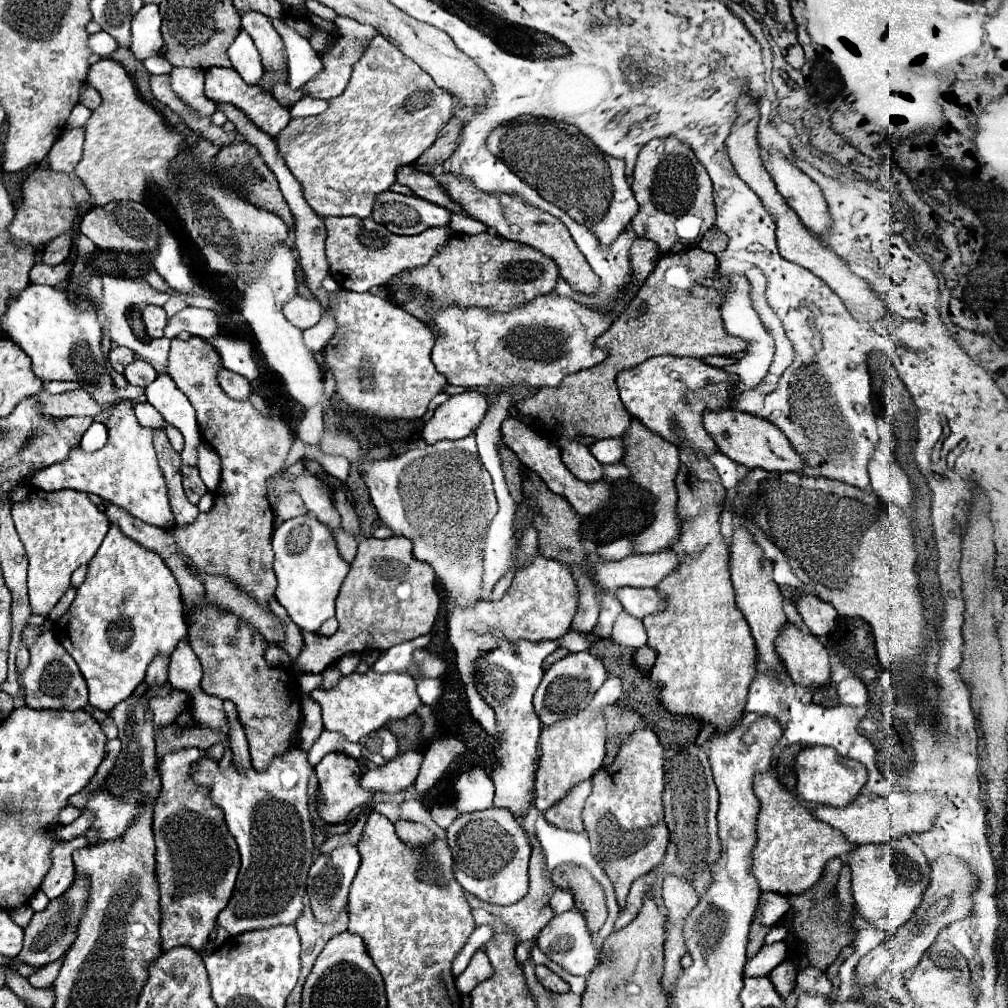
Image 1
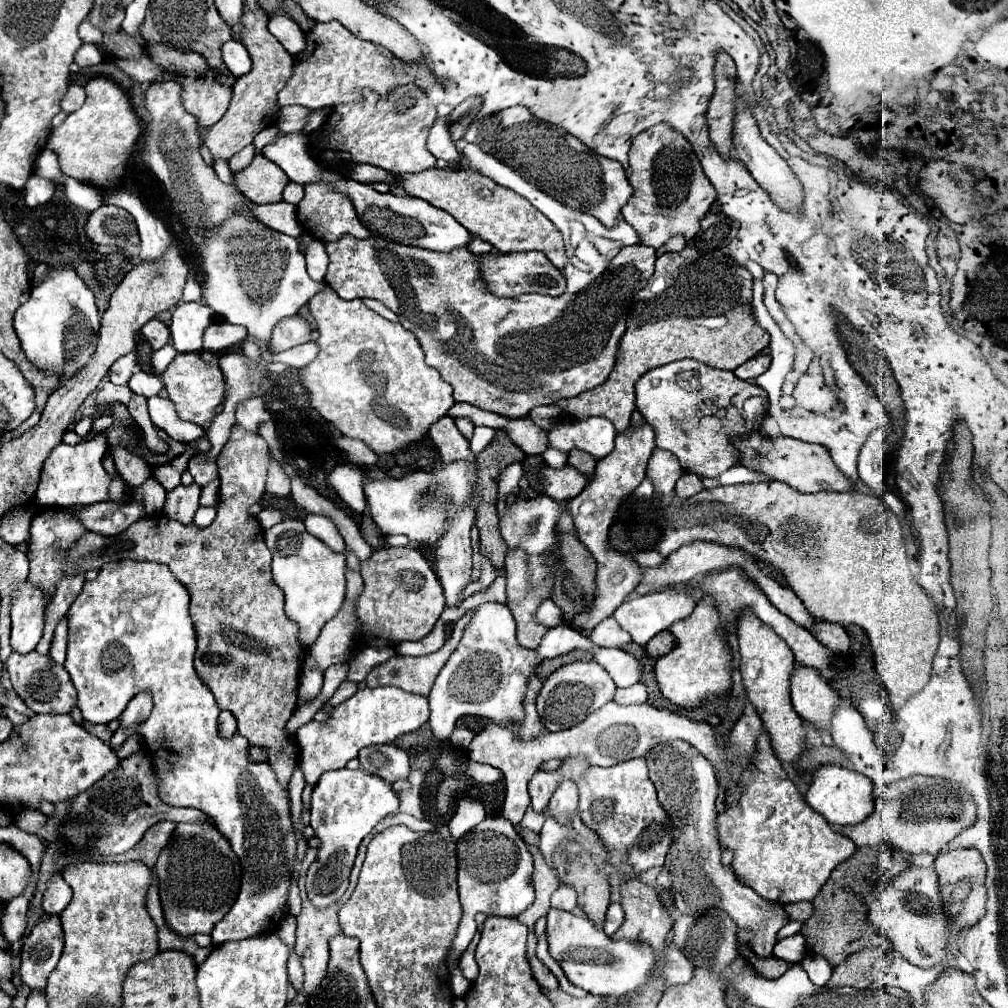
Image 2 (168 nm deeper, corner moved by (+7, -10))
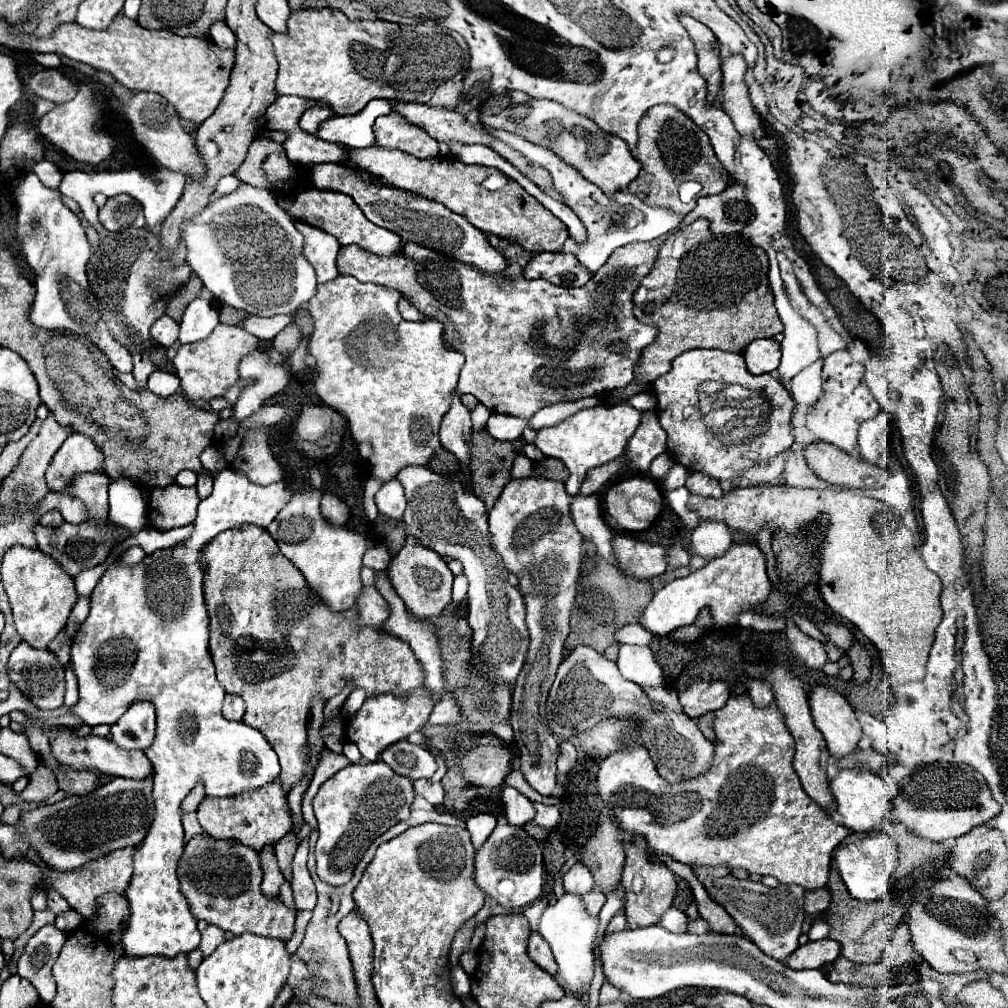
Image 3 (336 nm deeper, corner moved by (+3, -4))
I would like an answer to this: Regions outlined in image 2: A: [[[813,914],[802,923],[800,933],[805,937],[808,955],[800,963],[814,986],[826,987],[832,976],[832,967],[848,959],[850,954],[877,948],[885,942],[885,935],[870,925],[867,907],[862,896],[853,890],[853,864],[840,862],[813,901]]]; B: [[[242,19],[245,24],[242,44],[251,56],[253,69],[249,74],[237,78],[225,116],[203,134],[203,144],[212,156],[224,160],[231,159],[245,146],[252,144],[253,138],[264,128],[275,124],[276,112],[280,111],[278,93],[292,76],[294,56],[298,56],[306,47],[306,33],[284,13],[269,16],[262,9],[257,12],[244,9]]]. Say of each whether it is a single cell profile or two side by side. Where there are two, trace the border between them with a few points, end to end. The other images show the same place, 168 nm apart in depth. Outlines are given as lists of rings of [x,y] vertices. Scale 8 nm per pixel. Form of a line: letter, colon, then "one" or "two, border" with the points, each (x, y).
A: two, border (808, 954), (813, 953), (822, 956), (831, 967)
B: two, border (270, 16), (267, 23), (270, 33), (293, 56)

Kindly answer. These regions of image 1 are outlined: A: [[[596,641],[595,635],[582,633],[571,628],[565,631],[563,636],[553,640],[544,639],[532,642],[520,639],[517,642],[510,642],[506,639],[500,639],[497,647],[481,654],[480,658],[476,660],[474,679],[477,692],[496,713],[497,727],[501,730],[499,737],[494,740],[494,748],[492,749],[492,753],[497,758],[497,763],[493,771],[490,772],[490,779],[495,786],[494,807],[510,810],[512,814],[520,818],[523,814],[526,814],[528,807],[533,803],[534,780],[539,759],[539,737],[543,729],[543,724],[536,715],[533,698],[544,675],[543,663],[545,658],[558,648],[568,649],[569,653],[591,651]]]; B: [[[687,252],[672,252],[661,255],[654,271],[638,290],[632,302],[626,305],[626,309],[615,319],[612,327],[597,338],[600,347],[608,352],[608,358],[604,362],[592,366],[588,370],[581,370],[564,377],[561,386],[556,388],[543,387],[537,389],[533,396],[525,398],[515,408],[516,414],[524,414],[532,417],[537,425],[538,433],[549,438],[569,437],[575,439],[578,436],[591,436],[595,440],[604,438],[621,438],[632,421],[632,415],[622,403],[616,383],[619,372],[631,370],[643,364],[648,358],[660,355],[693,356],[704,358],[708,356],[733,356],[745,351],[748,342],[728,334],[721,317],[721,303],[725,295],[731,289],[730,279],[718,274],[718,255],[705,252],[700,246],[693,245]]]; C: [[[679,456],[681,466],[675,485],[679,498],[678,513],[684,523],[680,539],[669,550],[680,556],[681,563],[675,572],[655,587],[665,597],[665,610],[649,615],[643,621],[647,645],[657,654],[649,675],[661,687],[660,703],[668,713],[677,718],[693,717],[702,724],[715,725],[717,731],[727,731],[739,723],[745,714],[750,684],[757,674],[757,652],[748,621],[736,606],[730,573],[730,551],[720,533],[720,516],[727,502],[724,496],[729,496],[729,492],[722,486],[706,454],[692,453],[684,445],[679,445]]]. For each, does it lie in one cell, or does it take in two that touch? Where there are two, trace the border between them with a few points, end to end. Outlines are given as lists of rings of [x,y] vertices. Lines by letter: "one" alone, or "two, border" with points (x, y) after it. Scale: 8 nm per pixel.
A: one
B: one
C: one

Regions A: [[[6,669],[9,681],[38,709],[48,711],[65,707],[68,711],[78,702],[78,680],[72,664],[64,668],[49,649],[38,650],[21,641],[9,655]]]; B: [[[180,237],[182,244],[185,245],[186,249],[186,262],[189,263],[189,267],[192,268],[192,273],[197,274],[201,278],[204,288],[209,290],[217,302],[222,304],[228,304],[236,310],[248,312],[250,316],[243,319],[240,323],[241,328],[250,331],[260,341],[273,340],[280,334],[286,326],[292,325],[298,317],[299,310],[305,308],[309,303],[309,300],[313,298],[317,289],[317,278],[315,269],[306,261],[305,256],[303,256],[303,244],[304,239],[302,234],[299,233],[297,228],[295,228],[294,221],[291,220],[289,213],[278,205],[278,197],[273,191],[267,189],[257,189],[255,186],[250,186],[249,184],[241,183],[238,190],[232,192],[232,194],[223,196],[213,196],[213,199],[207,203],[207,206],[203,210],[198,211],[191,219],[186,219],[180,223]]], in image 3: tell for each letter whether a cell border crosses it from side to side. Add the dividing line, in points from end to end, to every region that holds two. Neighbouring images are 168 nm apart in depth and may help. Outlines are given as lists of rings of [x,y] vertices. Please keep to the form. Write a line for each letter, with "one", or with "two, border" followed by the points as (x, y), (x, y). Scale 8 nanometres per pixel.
A: two, border (65, 668), (65, 690), (62, 701), (64, 706)
B: two, border (298, 311), (294, 310), (284, 314), (250, 315)

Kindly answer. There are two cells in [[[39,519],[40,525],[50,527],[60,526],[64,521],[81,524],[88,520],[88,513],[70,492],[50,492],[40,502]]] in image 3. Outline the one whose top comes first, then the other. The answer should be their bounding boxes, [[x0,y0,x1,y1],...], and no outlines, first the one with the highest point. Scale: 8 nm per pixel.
[[39,492,88,524],[39,509,64,527]]

